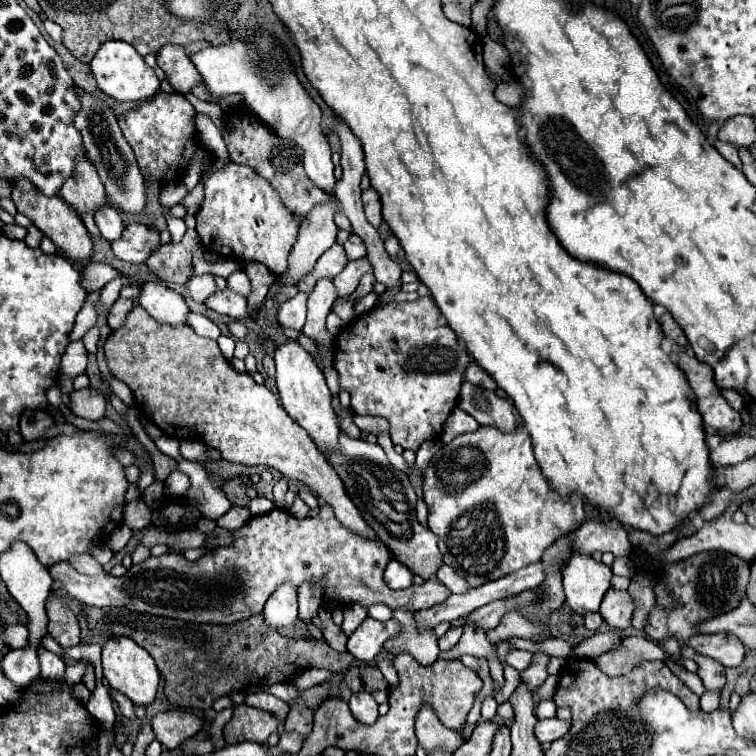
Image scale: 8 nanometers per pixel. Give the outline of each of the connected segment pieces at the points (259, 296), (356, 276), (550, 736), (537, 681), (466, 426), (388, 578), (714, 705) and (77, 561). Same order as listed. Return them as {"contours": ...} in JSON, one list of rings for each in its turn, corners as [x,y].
{"contours":[[[[246,261],[246,263],[242,263],[242,267],[244,267],[244,271],[248,273],[248,277],[252,281],[252,293],[250,293],[248,305],[250,305],[252,313],[254,313],[256,303],[262,303],[266,299],[266,293],[270,289],[270,285],[276,281],[276,277],[268,271],[266,265],[256,263],[256,261]]],[[[366,257],[362,259],[356,259],[356,261],[350,261],[346,265],[346,269],[334,279],[334,285],[338,289],[338,297],[346,297],[350,293],[354,293],[354,289],[358,287],[358,281],[364,273],[370,273],[372,271],[372,265]]],[[[542,719],[534,725],[534,737],[544,743],[544,741],[556,741],[558,737],[562,737],[564,733],[568,733],[568,721],[560,721],[560,719]]],[[[534,653],[534,665],[528,671],[522,671],[520,673],[522,683],[526,683],[526,687],[530,687],[532,691],[536,687],[540,687],[542,681],[548,677],[546,663],[548,663],[548,655],[546,653]]],[[[454,409],[450,415],[448,415],[448,419],[446,419],[446,423],[444,423],[444,429],[442,429],[442,441],[446,443],[446,441],[452,441],[456,435],[460,435],[460,433],[468,433],[468,431],[476,431],[480,425],[478,425],[478,421],[472,417],[472,415],[468,415],[466,411],[462,411],[462,409]]],[[[390,559],[390,563],[384,569],[384,581],[386,581],[386,585],[390,589],[406,589],[406,587],[410,587],[412,577],[414,577],[412,571],[406,565],[398,563],[396,559]]],[[[704,693],[700,697],[700,709],[704,709],[706,713],[718,709],[718,703],[720,703],[720,693]]],[[[78,555],[78,557],[72,557],[70,559],[70,563],[80,571],[80,573],[84,573],[84,575],[100,575],[100,573],[104,573],[104,567],[92,557],[92,555]]]]}

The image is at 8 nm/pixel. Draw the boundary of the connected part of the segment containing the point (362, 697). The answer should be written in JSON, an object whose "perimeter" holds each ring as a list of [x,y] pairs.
{"perimeter":[[[360,691],[360,693],[354,693],[352,699],[350,699],[350,711],[352,715],[364,723],[364,725],[370,725],[378,719],[378,703],[372,699],[370,693],[366,691]]]}

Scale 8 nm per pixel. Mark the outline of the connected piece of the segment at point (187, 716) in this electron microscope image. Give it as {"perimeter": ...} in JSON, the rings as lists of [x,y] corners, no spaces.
{"perimeter":[[[164,711],[152,719],[156,739],[166,749],[176,749],[184,739],[194,737],[204,725],[204,719],[190,711]]]}

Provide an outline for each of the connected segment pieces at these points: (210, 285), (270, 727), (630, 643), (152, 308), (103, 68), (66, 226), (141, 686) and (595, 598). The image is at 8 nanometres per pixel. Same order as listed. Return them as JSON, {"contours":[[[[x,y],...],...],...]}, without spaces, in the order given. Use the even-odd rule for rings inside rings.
{"contours":[[[[212,273],[194,275],[186,285],[190,289],[192,299],[198,301],[198,303],[202,303],[202,301],[206,301],[216,291],[216,277]]],[[[242,703],[234,707],[232,719],[224,727],[224,739],[228,745],[242,741],[264,743],[268,735],[274,733],[276,729],[278,729],[278,719],[274,713]]],[[[633,636],[624,638],[623,648],[620,651],[608,651],[604,655],[592,657],[592,661],[598,665],[598,669],[602,669],[602,673],[610,677],[618,677],[618,675],[626,675],[642,661],[662,661],[667,657],[656,642],[645,637]]],[[[154,281],[144,283],[138,295],[138,303],[158,321],[166,325],[186,325],[188,323],[188,305],[182,295],[172,291],[170,287]]],[[[108,41],[104,43],[98,53],[94,55],[94,59],[90,61],[90,69],[92,69],[92,75],[98,83],[98,89],[116,99],[116,101],[144,101],[152,95],[156,95],[158,87],[160,87],[160,81],[154,73],[152,67],[148,67],[144,63],[144,59],[138,55],[138,51],[126,43],[126,41]]],[[[16,181],[14,183],[14,191],[12,191],[12,201],[18,209],[18,213],[26,215],[48,239],[52,239],[52,243],[60,249],[60,253],[70,259],[74,265],[86,265],[92,257],[92,239],[88,229],[84,227],[82,219],[66,205],[66,201],[56,195],[56,197],[44,197],[30,181]]],[[[110,637],[102,647],[102,669],[104,669],[104,677],[108,679],[110,689],[120,691],[134,705],[144,705],[146,707],[154,701],[156,691],[158,691],[158,683],[160,683],[160,673],[154,665],[152,655],[146,649],[142,649],[140,645],[136,645],[132,639]]],[[[572,555],[568,565],[562,569],[566,605],[576,615],[598,611],[604,593],[610,587],[612,569],[592,557]]]]}

